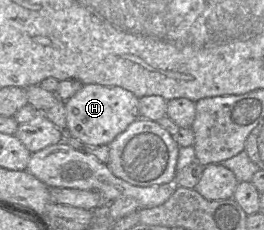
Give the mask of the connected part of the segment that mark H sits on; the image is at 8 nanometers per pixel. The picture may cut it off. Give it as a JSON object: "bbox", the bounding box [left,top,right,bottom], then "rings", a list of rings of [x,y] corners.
{"bbox":[65,84,139,145],"rings":[[[83,84],[71,98],[65,102],[67,129],[71,135],[85,145],[109,145],[119,134],[139,118],[139,98],[128,90],[118,86]]]}

